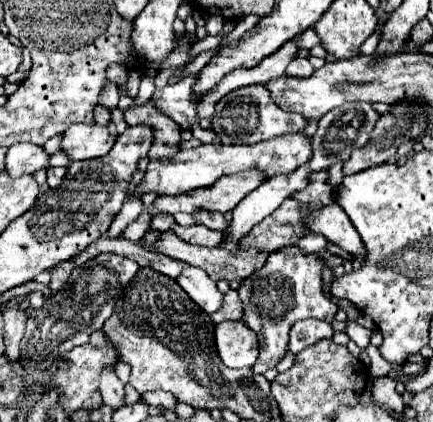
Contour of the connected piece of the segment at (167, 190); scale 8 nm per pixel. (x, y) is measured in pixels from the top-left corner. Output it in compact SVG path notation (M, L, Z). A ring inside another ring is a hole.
M287 134L287 136L267 140L267 142L259 142L255 146L201 144L197 148L179 150L179 154L175 154L171 158L151 160L145 170L145 178L139 182L133 196L143 198L143 194L147 194L147 192L155 192L157 196L185 194L195 188L211 186L225 174L237 174L239 170L249 170L249 168L267 170L267 176L287 174L287 172L295 170L295 166L301 166L303 162L307 162L307 158L311 158L311 146L309 146L309 138L305 134Z

